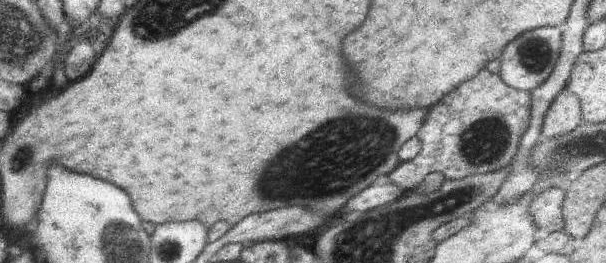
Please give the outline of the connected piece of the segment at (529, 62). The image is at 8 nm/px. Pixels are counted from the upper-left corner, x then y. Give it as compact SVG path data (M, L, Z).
M543 26L523 36L517 36L507 44L507 50L501 54L501 68L498 75L505 84L518 91L534 91L543 81L546 81L553 72L560 54L562 32L551 26Z

